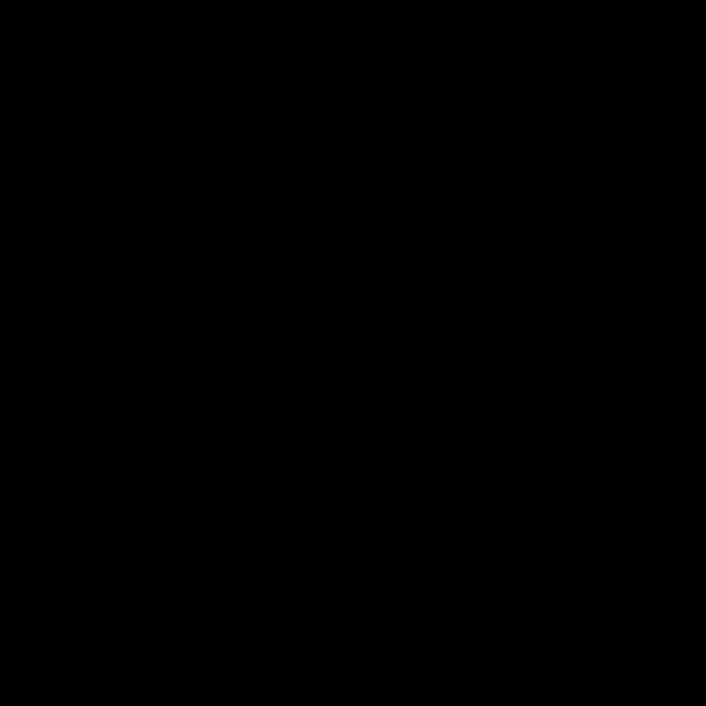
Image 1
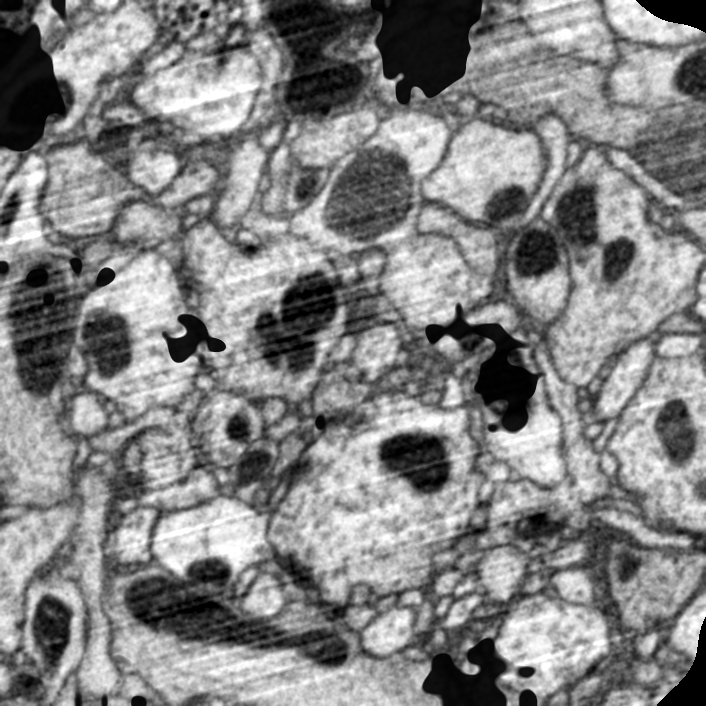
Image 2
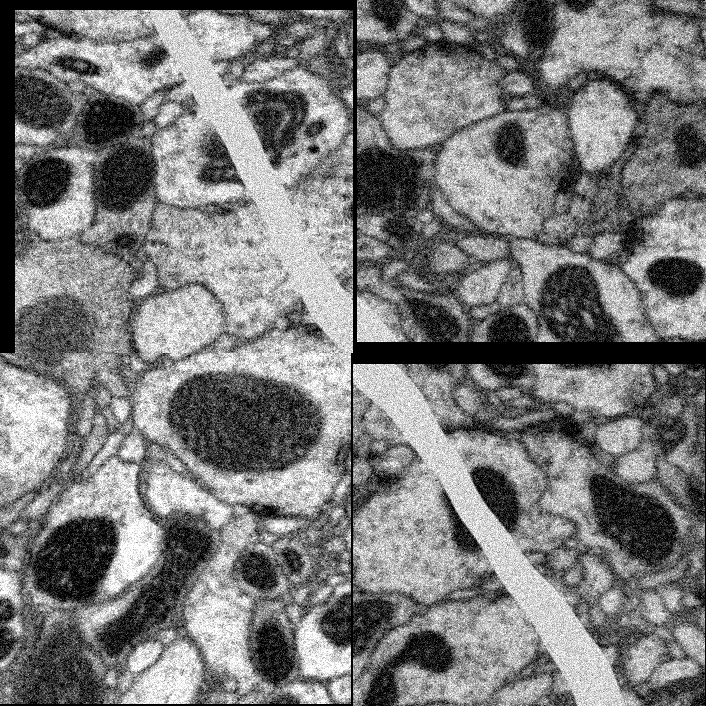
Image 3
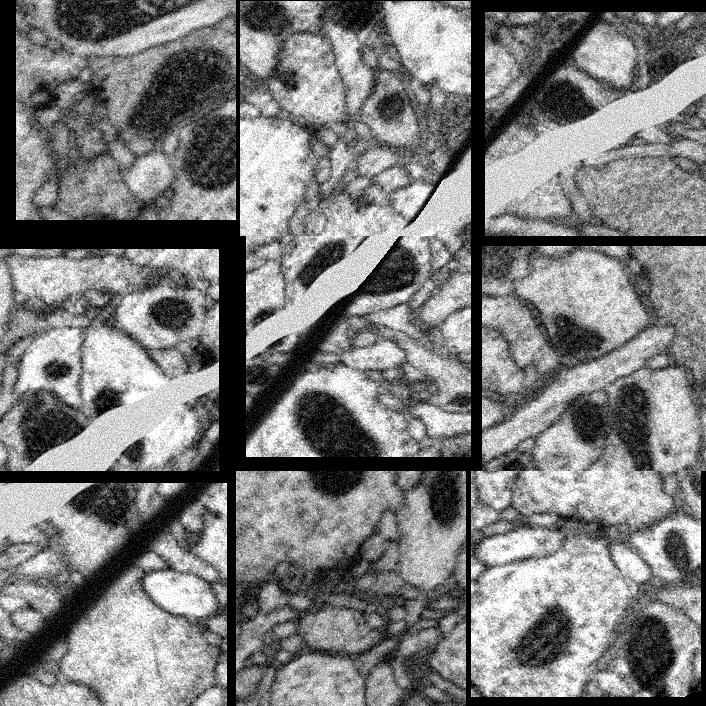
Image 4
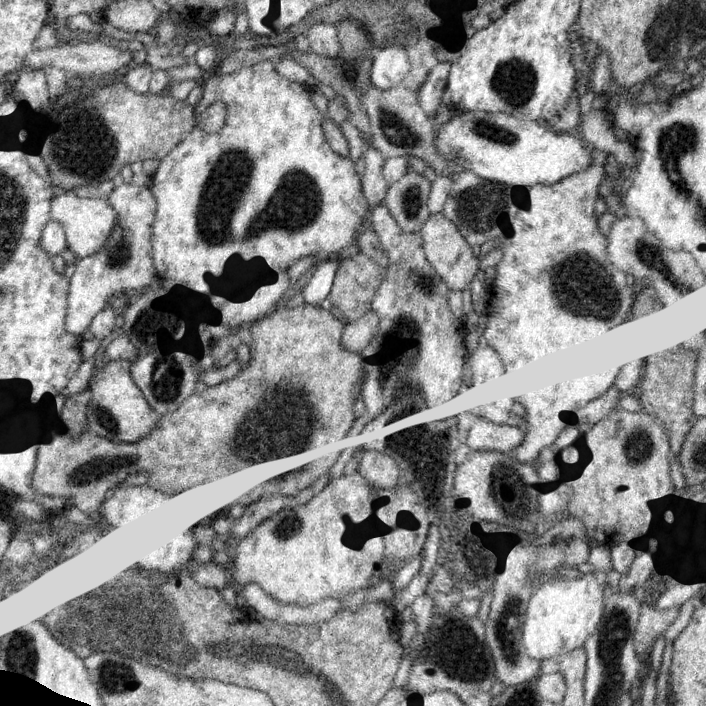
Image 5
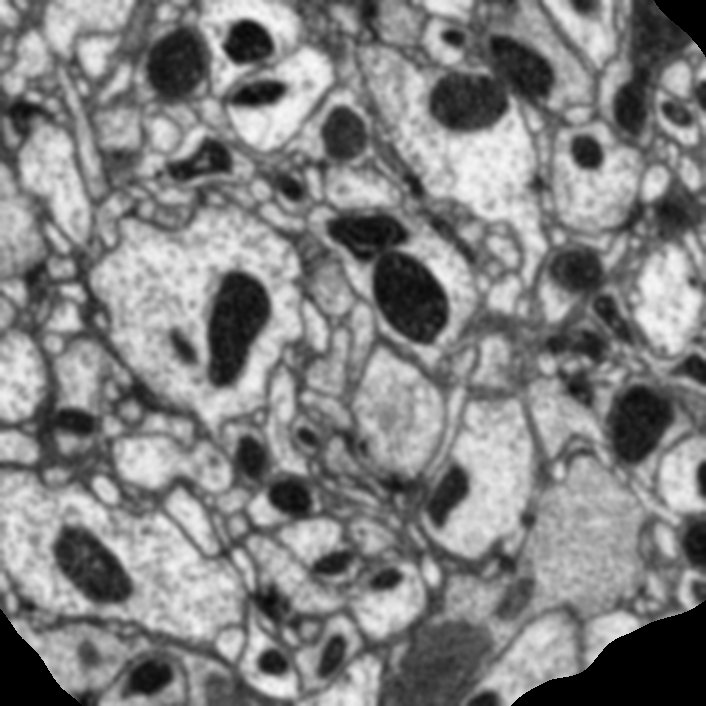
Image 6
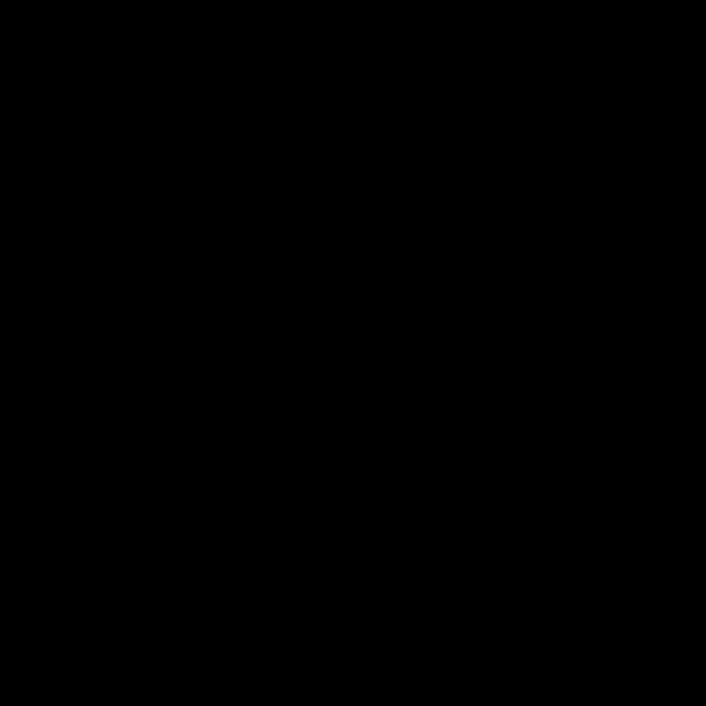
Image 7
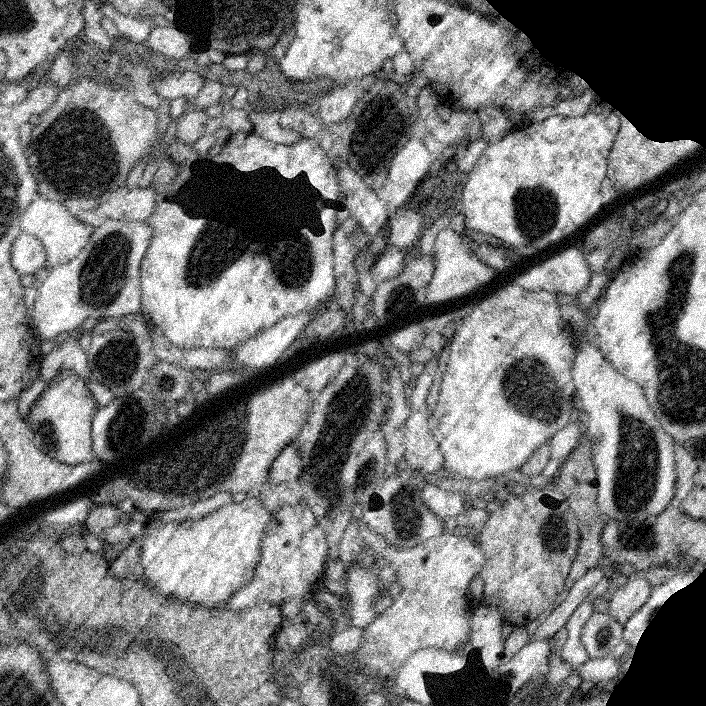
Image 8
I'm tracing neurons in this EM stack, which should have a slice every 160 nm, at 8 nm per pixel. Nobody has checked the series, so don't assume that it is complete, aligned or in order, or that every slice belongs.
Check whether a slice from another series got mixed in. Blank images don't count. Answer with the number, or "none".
none

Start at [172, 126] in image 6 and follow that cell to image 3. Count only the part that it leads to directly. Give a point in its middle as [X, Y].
[617, 437]

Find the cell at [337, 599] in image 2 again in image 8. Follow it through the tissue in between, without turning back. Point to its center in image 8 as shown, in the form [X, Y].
[224, 256]

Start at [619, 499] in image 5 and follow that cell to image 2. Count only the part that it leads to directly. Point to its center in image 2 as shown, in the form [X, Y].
[138, 221]

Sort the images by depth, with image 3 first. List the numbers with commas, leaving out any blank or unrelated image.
3, 8, 5, 6, 4, 2

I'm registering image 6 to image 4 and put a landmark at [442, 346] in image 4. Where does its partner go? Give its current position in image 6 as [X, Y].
[366, 395]

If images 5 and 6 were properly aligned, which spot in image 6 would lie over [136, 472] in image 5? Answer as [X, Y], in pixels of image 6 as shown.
[357, 576]

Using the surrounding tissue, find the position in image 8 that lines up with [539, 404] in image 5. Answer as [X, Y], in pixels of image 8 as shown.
[461, 476]

